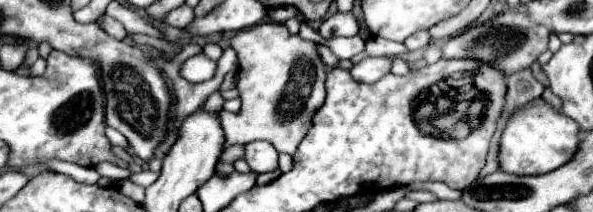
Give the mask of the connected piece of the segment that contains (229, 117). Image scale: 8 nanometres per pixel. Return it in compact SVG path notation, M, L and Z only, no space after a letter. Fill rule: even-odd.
M263 21L255 27L241 29L233 35L231 47L239 59L241 111L221 111L221 127L225 131L225 147L251 141L269 141L279 153L293 155L301 139L311 127L313 115L325 101L327 67L317 51L319 43L291 35L283 23ZM259 137L259 139L245 139Z

